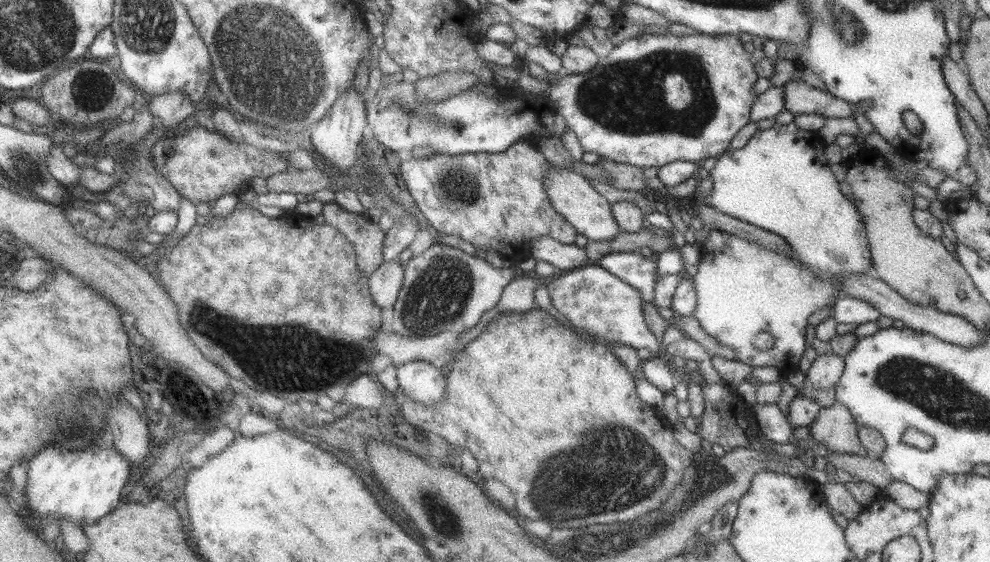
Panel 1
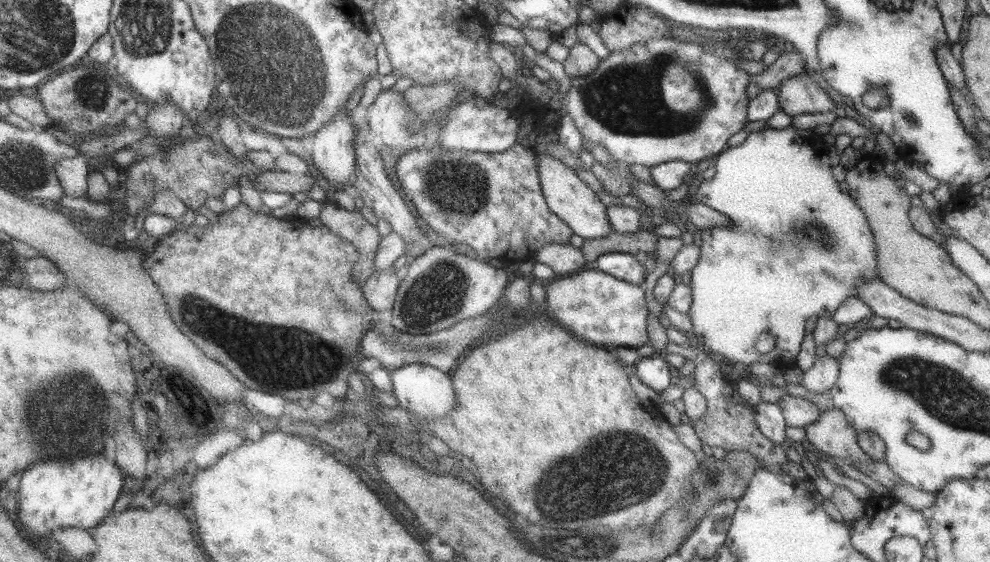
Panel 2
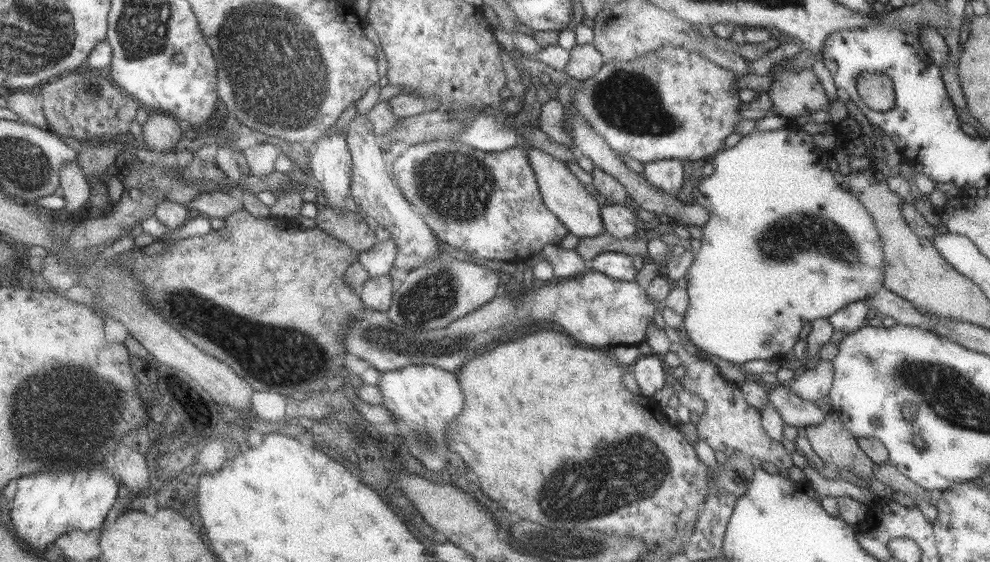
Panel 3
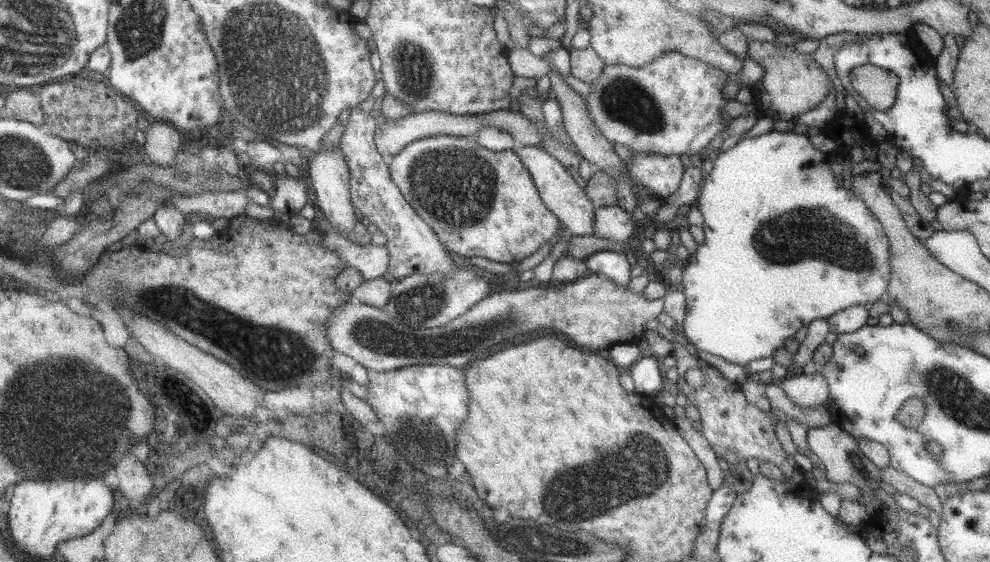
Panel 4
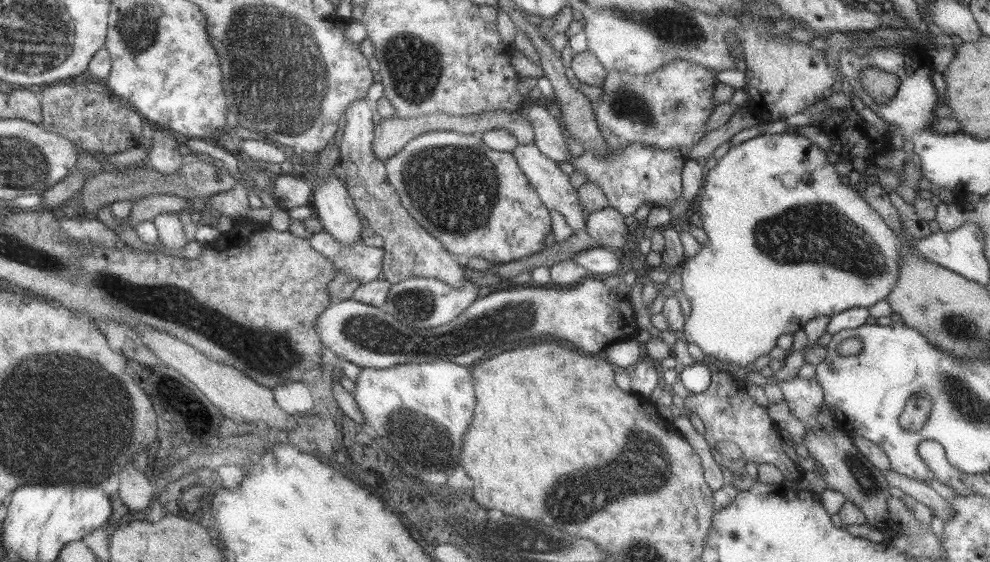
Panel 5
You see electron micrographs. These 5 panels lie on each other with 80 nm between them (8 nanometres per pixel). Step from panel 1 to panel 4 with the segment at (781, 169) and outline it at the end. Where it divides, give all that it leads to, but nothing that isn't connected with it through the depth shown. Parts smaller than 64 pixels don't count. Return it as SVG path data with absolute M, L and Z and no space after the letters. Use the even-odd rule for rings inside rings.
M769 131L754 138L739 139L733 148L723 153L714 153L711 156L713 169L704 174L702 184L697 196L697 210L702 214L704 242L698 244L693 256L685 260L685 268L682 272L682 293L685 297L687 312L683 324L678 328L696 350L703 350L709 354L715 354L727 362L738 364L746 368L748 362L771 356L776 348L783 347L783 341L792 337L798 328L807 326L809 322L819 318L826 318L853 305L870 306L876 300L884 297L889 284L889 247L883 227L873 216L873 213L865 207L865 204L853 196L851 190L837 188L837 180L829 168L829 160L823 152L815 150L809 144L807 136L793 134L793 132Z

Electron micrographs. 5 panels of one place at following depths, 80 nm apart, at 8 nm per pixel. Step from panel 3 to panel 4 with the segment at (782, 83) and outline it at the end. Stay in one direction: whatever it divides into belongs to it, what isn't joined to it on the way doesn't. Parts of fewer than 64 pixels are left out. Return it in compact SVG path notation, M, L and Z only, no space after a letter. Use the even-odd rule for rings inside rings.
M747 39L746 57L759 64L762 76L750 85L751 103L756 119L769 118L775 121L791 121L793 116L809 112L828 93L828 76L809 53L799 53L793 46L776 45L772 42Z

